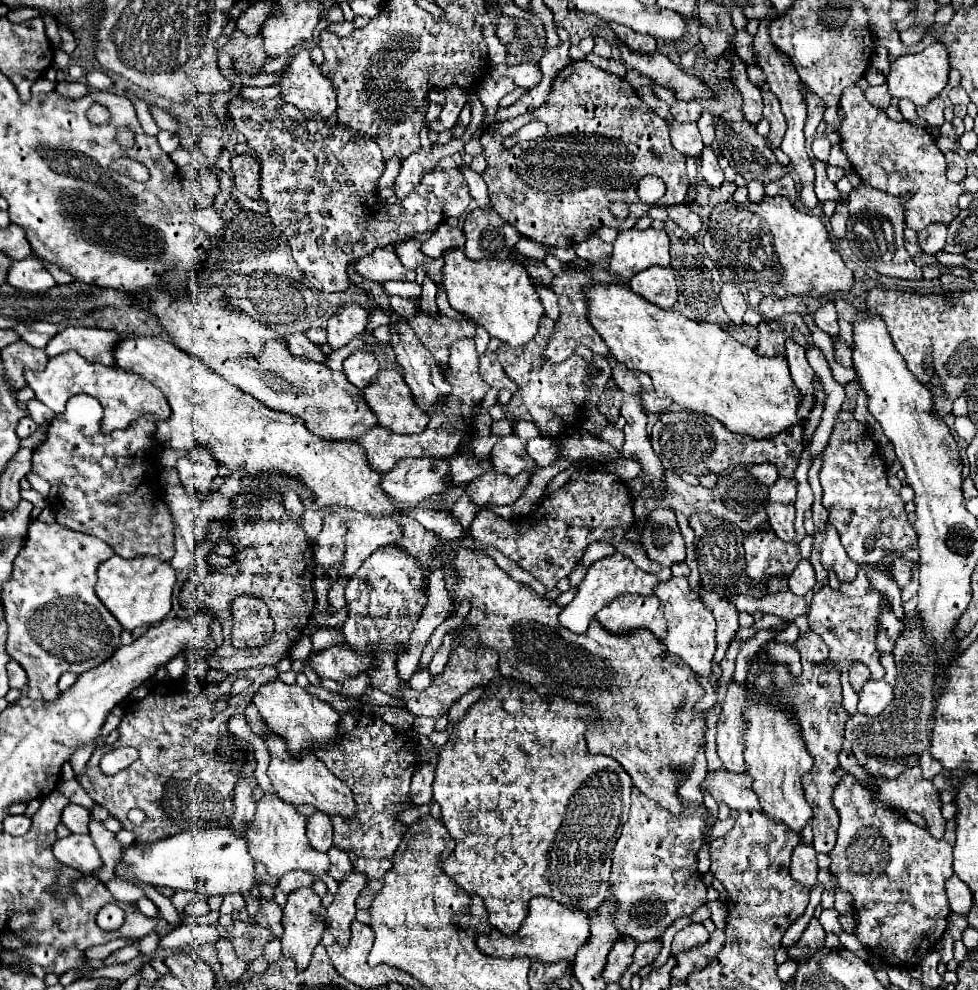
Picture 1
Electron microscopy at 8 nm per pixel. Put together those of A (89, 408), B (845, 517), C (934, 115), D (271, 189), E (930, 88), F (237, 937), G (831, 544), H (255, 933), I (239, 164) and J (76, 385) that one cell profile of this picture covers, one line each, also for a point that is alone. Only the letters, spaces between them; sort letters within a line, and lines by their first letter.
A
B
C
D
E
F H
G
I
J

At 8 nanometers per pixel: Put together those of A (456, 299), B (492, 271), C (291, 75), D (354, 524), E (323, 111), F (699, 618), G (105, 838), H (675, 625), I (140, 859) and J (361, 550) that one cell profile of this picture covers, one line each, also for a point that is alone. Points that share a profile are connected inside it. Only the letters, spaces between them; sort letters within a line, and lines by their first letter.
A B
C E
D J
F H
G
I

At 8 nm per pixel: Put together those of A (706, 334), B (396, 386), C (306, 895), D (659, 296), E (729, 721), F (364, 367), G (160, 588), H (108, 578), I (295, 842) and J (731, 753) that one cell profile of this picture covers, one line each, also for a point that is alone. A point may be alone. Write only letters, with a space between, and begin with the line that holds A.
A
B
C
D
E J
F
G H
I

